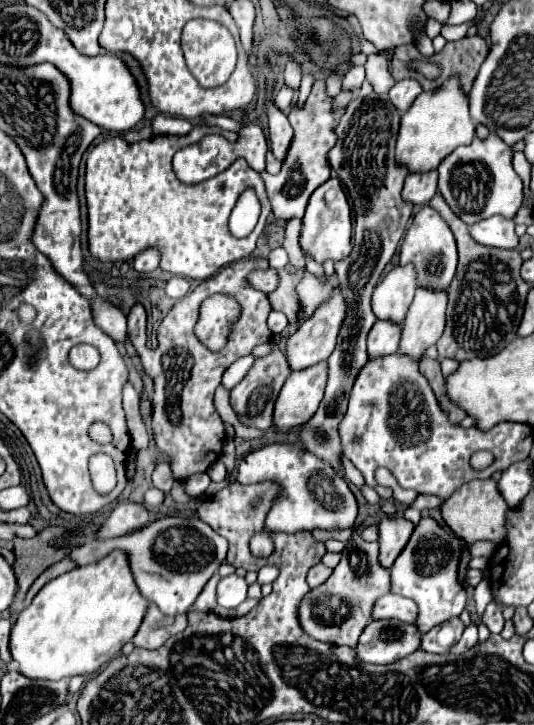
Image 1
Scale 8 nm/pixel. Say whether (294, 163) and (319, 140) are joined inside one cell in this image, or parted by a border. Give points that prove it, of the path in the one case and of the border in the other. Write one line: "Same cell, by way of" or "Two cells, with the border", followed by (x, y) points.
Same cell, by way of (293, 155), (306, 143)

